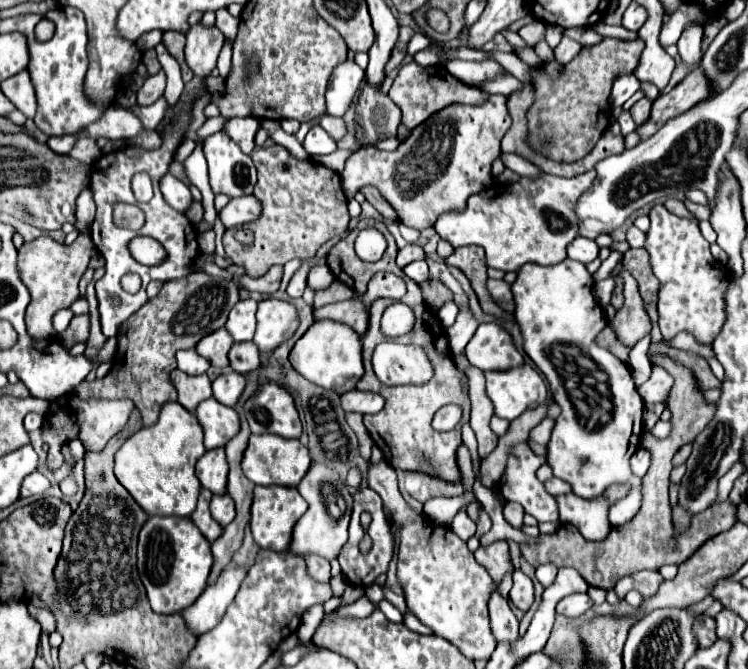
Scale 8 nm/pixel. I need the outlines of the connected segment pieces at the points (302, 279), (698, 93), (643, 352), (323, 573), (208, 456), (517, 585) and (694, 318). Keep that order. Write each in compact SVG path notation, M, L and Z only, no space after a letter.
M305 264L299 272L295 272L295 276L291 278L291 282L289 282L289 286L287 286L287 294L291 296L291 298L299 298L301 294L303 294L303 290L305 290L305 286L307 286L307 272L309 272L309 266Z
M697 68L681 84L677 84L669 94L663 94L653 102L649 120L637 126L635 132L641 136L641 140L647 140L667 120L671 120L673 116L679 116L679 112L687 112L691 106L697 104L697 100L703 100L707 96L709 96L709 82L705 80L701 68Z
M651 334L645 336L641 342L637 342L629 354L629 368L631 368L631 374L633 374L633 380L637 386L641 386L643 382L649 380L651 376L651 362L647 358L647 350L649 350L649 344L651 344Z
M305 556L305 562L307 562L307 568L309 568L309 574L319 580L319 582L329 582L331 578L331 566L329 566L329 560L321 558L321 556Z
M225 448L207 450L195 466L197 478L203 488L211 490L213 494L225 494L227 490L227 460L225 460Z
M521 570L513 572L513 588L509 592L509 600L523 612L527 612L533 604L533 582Z
M657 204L657 206L651 208L649 218L651 218L651 228L647 232L645 250L649 252L653 272L655 272L655 276L661 282L661 290L659 290L659 328L661 328L661 334L663 334L665 340L669 340L677 332L687 330L687 332L691 332L697 338L697 342L711 344L713 338L717 336L717 332L721 330L723 322L725 322L723 292L727 288L727 272L711 256L709 242L701 236L701 230L699 230L699 222L697 220L687 220L687 218L673 216L661 204Z

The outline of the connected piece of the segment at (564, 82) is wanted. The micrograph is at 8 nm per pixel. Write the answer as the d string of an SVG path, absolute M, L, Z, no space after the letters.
M603 38L595 46L585 46L581 52L563 66L559 78L551 78L541 66L533 68L535 102L527 112L529 134L527 144L533 152L553 158L557 162L577 162L591 152L597 140L603 136L611 120L611 84L619 70L631 72L639 64L639 56L645 44L641 40Z

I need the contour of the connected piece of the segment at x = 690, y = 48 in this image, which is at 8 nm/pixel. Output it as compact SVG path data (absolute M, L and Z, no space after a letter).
M695 20L687 22L687 26L677 42L683 62L695 64L701 60L701 42L703 42L703 24L695 22Z

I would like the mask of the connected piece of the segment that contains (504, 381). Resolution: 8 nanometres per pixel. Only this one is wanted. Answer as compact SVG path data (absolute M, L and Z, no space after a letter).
M523 364L519 368L513 370L505 370L505 372L483 372L485 374L485 392L493 402L495 414L499 418L505 420L515 420L519 418L531 404L545 404L547 400L547 384L545 380L539 376L539 372L535 372L531 366Z

